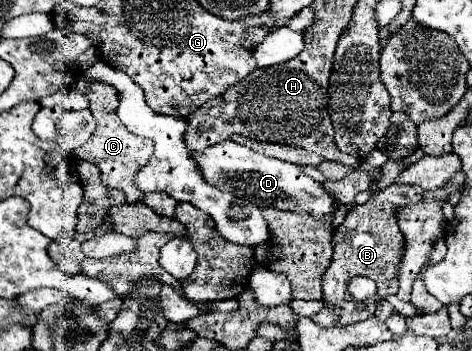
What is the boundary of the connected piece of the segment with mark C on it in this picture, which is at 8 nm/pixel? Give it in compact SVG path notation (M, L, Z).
M81 70L81 76L77 78L77 82L68 86L67 102L63 100L57 106L43 106L41 104L42 110L35 116L35 134L39 138L43 138L43 140L55 140L57 138L57 124L63 118L63 114L66 111L77 111L88 108L93 112L97 128L91 134L91 138L87 140L87 144L81 146L81 148L77 148L74 154L77 158L81 158L81 160L87 160L87 162L95 164L101 170L103 186L107 186L107 188L119 188L119 190L127 192L129 188L135 186L135 174L143 166L147 166L149 156L153 154L153 142L147 140L147 138L139 138L139 136L131 134L121 124L121 120L115 114L115 110L117 110L117 92L115 92L115 88L111 88L107 84L99 84L99 82L87 84L83 80L83 73L83 70Z

